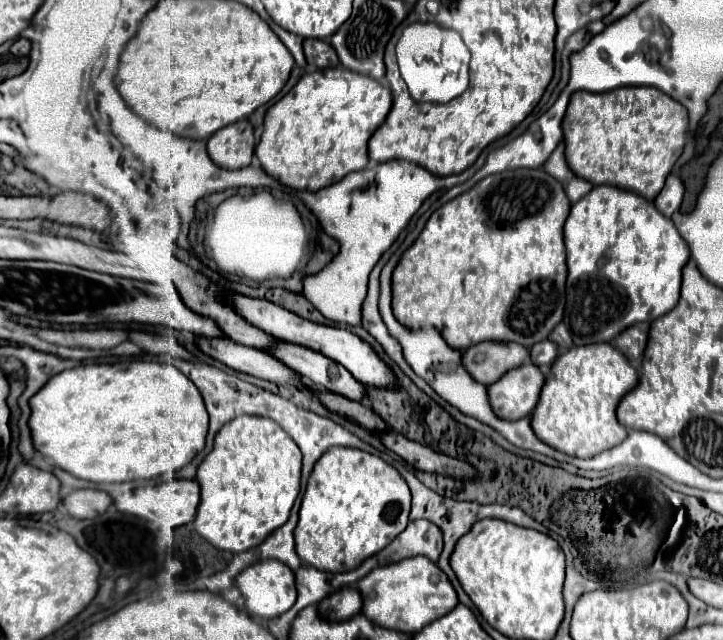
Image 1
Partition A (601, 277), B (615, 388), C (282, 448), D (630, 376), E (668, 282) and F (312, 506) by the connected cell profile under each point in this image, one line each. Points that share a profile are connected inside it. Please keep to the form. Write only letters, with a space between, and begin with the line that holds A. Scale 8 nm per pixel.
A E
B D
C
F

